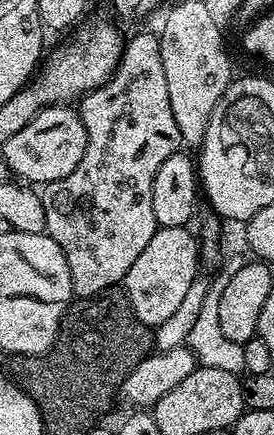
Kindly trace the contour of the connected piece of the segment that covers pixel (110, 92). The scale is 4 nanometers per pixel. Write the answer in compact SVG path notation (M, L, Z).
M156 32L137 33L128 38L121 61L107 83L85 94L79 101L83 127L87 131L87 151L79 159L79 167L63 179L55 179L40 190L43 211L47 211L45 232L63 251L71 271L73 296L88 299L120 286L131 263L139 259L143 247L151 243L151 235L159 228L155 207L151 207L151 191L159 167L182 148L181 132L171 113L167 95L167 75L163 75L163 55Z

